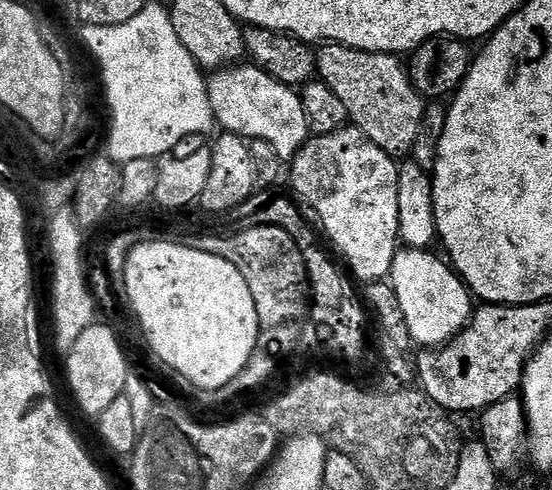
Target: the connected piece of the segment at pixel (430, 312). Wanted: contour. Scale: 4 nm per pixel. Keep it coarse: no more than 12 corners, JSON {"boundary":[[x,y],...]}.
{"boundary":[[427,250],[395,252],[389,281],[416,345],[450,342],[473,296]]}

